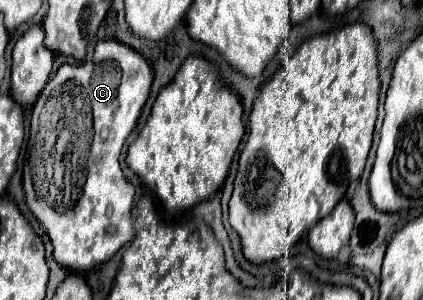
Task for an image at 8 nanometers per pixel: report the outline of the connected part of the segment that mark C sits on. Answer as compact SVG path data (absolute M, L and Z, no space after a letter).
M99 40L95 44L95 56L93 60L81 64L81 66L73 66L73 64L63 64L57 74L47 82L47 86L43 88L43 92L39 94L37 102L33 104L31 110L31 134L29 134L29 172L31 172L31 182L25 184L25 200L27 206L31 208L31 212L37 216L37 220L41 222L41 226L45 228L45 232L51 238L53 244L53 258L65 266L71 268L73 272L87 272L93 270L101 264L105 264L107 260L111 260L125 244L131 242L133 238L133 216L131 216L131 208L133 208L133 198L135 198L135 188L133 184L123 176L121 166L119 166L119 154L121 148L129 136L129 132L135 128L137 118L149 98L149 90L151 90L151 82L153 82L153 70L147 64L147 60L135 52L133 48L117 42L117 40Z

